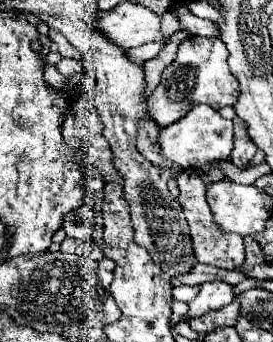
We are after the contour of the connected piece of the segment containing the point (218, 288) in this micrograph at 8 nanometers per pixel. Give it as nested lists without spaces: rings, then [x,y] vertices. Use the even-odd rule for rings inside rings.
[[[212,281],[212,283],[204,283],[200,293],[192,299],[190,303],[190,317],[202,317],[208,311],[216,311],[222,309],[224,305],[234,301],[234,293],[232,293],[232,285],[224,283],[224,281]]]

